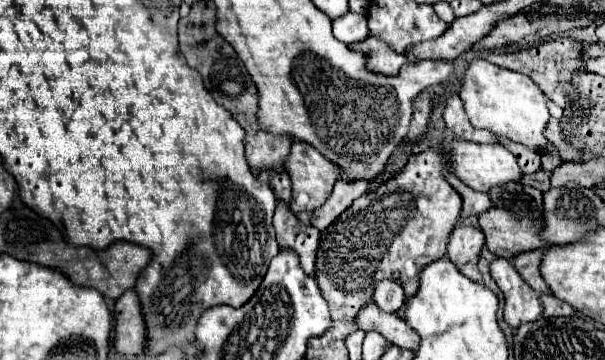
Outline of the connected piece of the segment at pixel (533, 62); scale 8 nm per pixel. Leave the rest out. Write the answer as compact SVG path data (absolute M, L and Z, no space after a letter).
M562 35L558 39L546 41L540 47L532 47L526 51L518 51L518 53L508 53L508 55L496 55L496 53L488 53L486 61L504 67L504 69L512 69L518 73L528 75L534 83L538 83L538 87L548 95L548 99L552 99L556 105L560 105L562 109L570 103L570 81L574 71L586 71L586 65L582 61L582 47L584 43L578 39L572 39L568 35Z

